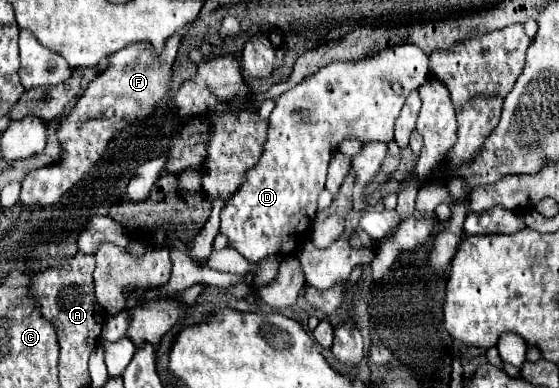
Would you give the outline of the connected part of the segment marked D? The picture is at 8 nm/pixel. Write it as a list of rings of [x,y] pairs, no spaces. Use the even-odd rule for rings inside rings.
[[[404,43],[380,51],[370,59],[334,61],[308,75],[290,91],[282,93],[276,99],[276,107],[270,115],[268,139],[256,167],[246,171],[244,183],[226,201],[220,213],[220,233],[228,237],[230,247],[234,247],[248,261],[258,262],[279,253],[280,249],[286,247],[286,243],[296,245],[302,243],[304,237],[308,239],[308,231],[316,217],[316,199],[324,191],[326,171],[332,155],[338,151],[338,145],[352,137],[360,141],[392,141],[394,121],[400,113],[400,107],[406,103],[410,91],[416,91],[428,81],[428,75],[428,55],[420,47]]]

